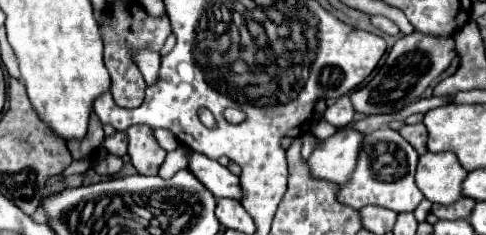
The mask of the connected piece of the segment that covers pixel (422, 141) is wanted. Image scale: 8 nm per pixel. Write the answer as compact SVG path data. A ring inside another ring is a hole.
M417 123L417 125L405 125L399 129L399 133L413 145L413 149L423 155L427 153L427 129L423 123Z

